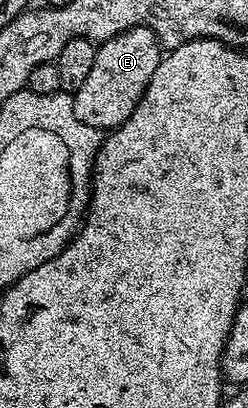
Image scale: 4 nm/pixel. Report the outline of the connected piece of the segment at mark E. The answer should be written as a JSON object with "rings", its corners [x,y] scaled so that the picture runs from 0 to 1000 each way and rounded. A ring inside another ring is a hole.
{"rings":[[[544,64],[387,115],[379,157],[331,216],[298,225],[290,272],[331,304],[407,324],[448,324],[488,309],[573,245],[653,140],[653,115],[629,83],[585,64]]]}

